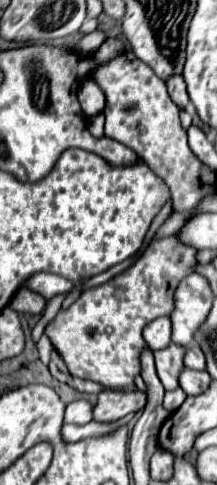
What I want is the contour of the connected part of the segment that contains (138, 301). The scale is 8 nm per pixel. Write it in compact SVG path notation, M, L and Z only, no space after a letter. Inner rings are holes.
M174 236L154 240L134 266L106 284L86 290L70 304L70 310L58 310L44 328L44 334L62 356L72 376L108 386L106 392L98 394L98 404L94 408L96 422L116 422L126 414L144 408L146 394L120 394L114 388L134 384L134 376L140 374L140 352L146 346L142 328L148 322L170 314L174 308L174 286L178 286L184 274L192 272L194 264L196 250L178 246Z

